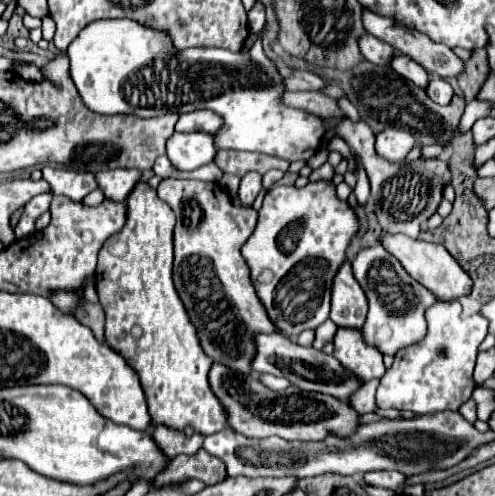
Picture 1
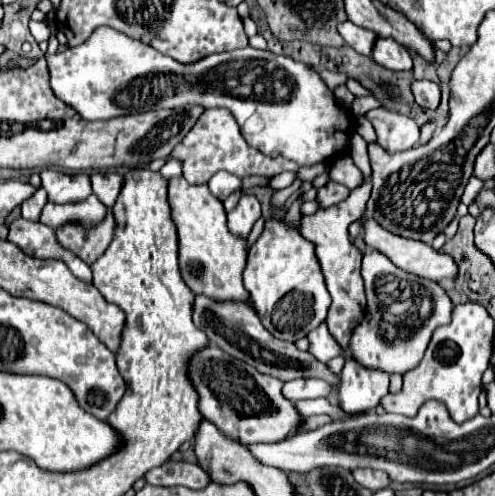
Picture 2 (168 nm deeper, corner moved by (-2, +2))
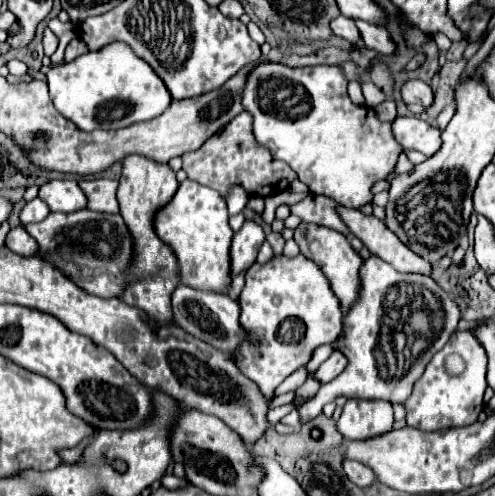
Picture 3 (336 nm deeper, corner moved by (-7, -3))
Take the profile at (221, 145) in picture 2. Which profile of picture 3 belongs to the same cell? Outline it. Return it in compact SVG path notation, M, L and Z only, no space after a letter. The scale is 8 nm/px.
M240 112L238 116L234 116L220 132L216 132L216 136L210 136L200 146L200 150L186 152L182 156L182 170L188 174L190 180L214 188L222 196L232 184L242 184L252 196L268 196L286 190L292 180L298 178L292 168L288 168L288 164L274 160L264 146L256 144L252 136L252 116L248 112Z

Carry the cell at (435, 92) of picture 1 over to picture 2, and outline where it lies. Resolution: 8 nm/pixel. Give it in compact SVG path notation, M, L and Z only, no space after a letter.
M413 81L411 91L413 91L415 101L421 107L425 107L425 109L437 109L439 107L441 91L439 91L437 83L433 83L433 81Z

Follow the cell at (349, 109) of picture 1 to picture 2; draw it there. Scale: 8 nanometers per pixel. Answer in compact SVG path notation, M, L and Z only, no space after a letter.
M365 117L357 118L355 130L365 139L368 144L374 142L377 143L374 127Z

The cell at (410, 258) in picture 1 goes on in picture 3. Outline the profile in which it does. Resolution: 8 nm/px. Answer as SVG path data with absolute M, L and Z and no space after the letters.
M344 206L338 208L338 214L352 230L352 234L358 236L374 256L392 264L398 272L416 272L432 276L432 264L428 264L422 256L416 256L416 252L404 246L398 236L392 234L376 216L364 216L362 212Z

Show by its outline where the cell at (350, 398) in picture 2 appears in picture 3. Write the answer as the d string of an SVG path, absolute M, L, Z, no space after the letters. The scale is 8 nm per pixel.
M348 400L338 420L338 432L348 440L366 440L388 432L392 422L388 400Z

